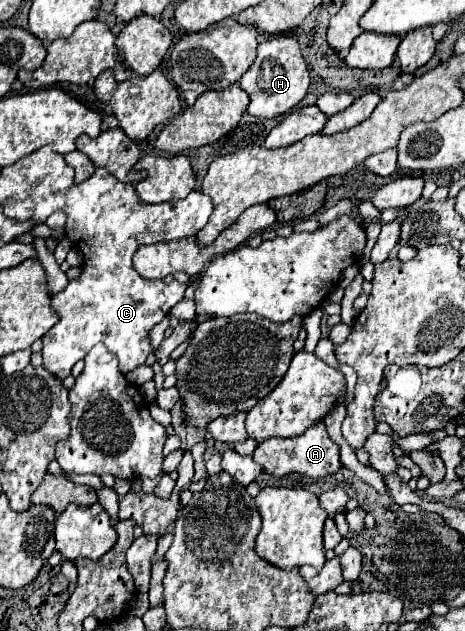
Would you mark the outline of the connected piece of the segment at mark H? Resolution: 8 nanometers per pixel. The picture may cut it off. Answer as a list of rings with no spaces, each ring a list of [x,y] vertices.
[[[282,35],[262,41],[258,45],[258,57],[240,79],[240,87],[250,97],[248,113],[254,117],[268,117],[268,119],[284,115],[290,109],[294,109],[306,97],[308,85],[310,85],[310,73],[302,59],[298,41],[292,35]]]

